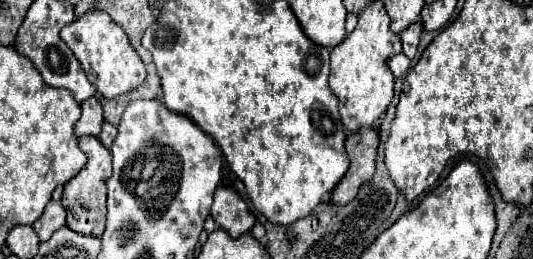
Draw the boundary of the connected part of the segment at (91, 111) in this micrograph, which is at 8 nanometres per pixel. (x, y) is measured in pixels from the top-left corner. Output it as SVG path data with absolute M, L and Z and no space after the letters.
M96 96L84 100L80 104L82 108L82 118L76 122L76 136L98 136L100 134L100 128L102 128L102 106L98 102Z

